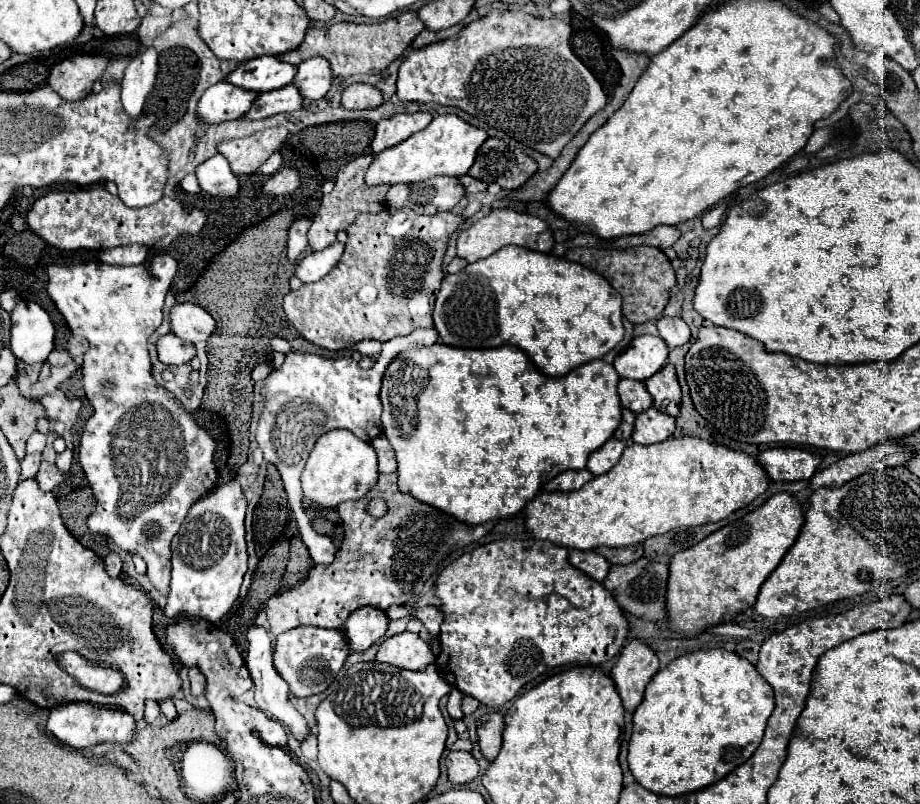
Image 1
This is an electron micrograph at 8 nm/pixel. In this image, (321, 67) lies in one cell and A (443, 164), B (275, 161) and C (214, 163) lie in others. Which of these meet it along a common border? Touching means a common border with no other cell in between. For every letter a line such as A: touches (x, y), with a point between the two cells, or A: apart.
A: apart
B: apart
C: apart

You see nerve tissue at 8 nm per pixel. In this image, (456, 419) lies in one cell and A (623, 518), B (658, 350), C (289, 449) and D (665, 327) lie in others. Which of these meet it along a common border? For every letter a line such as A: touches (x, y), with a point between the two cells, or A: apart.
A: touches (530, 501)
B: touches (616, 370)
C: touches (384, 375)
D: apart

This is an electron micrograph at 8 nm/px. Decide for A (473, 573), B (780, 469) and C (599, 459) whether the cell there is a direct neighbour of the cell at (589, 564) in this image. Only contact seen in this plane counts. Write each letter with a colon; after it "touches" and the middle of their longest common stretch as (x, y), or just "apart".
A: touches (581, 570)
B: apart
C: apart

